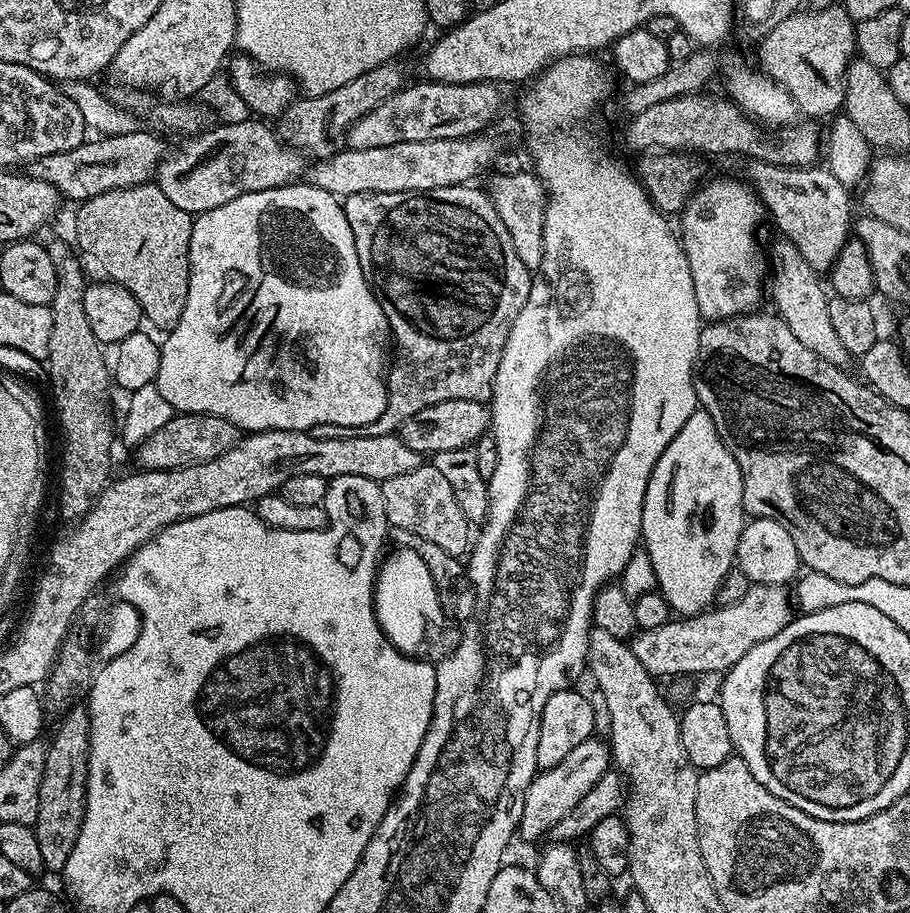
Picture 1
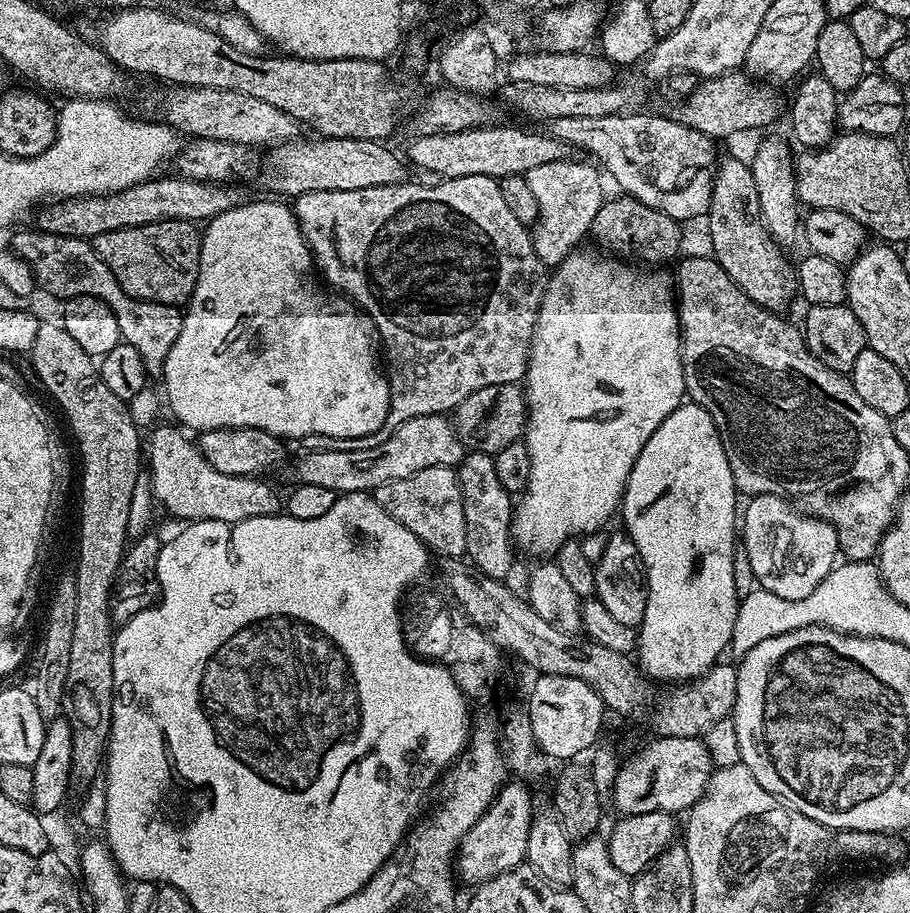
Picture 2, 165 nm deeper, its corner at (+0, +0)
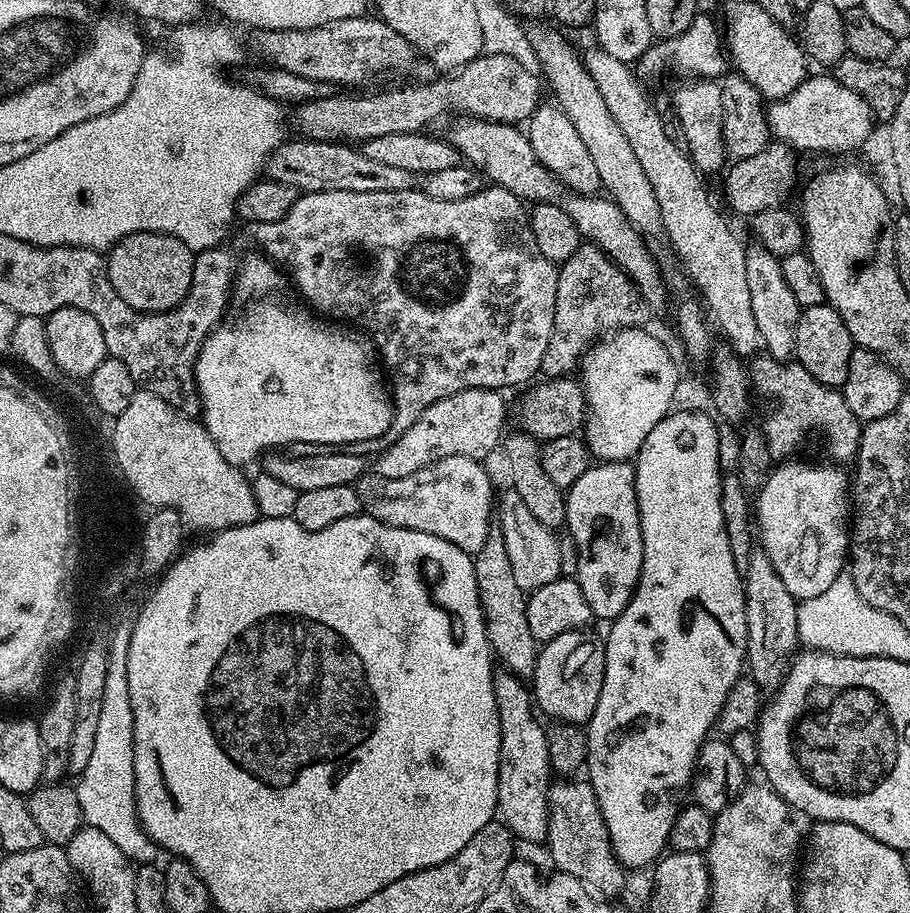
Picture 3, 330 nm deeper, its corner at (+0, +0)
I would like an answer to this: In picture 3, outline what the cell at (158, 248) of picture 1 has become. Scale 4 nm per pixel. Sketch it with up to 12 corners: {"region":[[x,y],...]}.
{"region":[[139,232],[107,249],[110,286],[136,312],[169,312],[196,268],[178,238]]}

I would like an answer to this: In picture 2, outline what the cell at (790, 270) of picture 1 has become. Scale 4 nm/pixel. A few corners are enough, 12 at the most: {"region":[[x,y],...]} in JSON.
{"region":[[751,167],[714,169],[711,255],[758,306],[787,313],[793,261],[760,221]]}

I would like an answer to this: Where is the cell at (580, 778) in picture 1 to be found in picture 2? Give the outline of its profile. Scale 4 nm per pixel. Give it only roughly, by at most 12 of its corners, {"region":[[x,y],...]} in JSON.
{"region":[[505,783],[456,853],[479,886],[526,860],[532,796]]}

